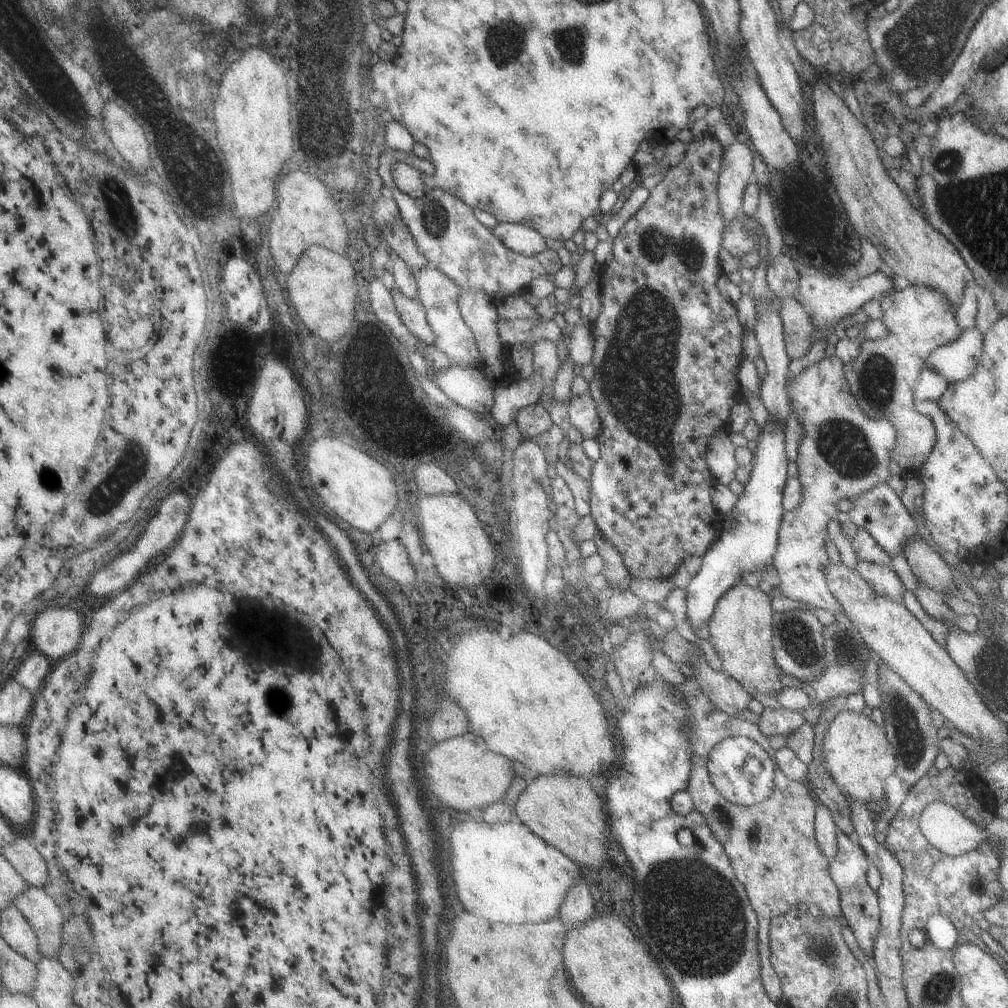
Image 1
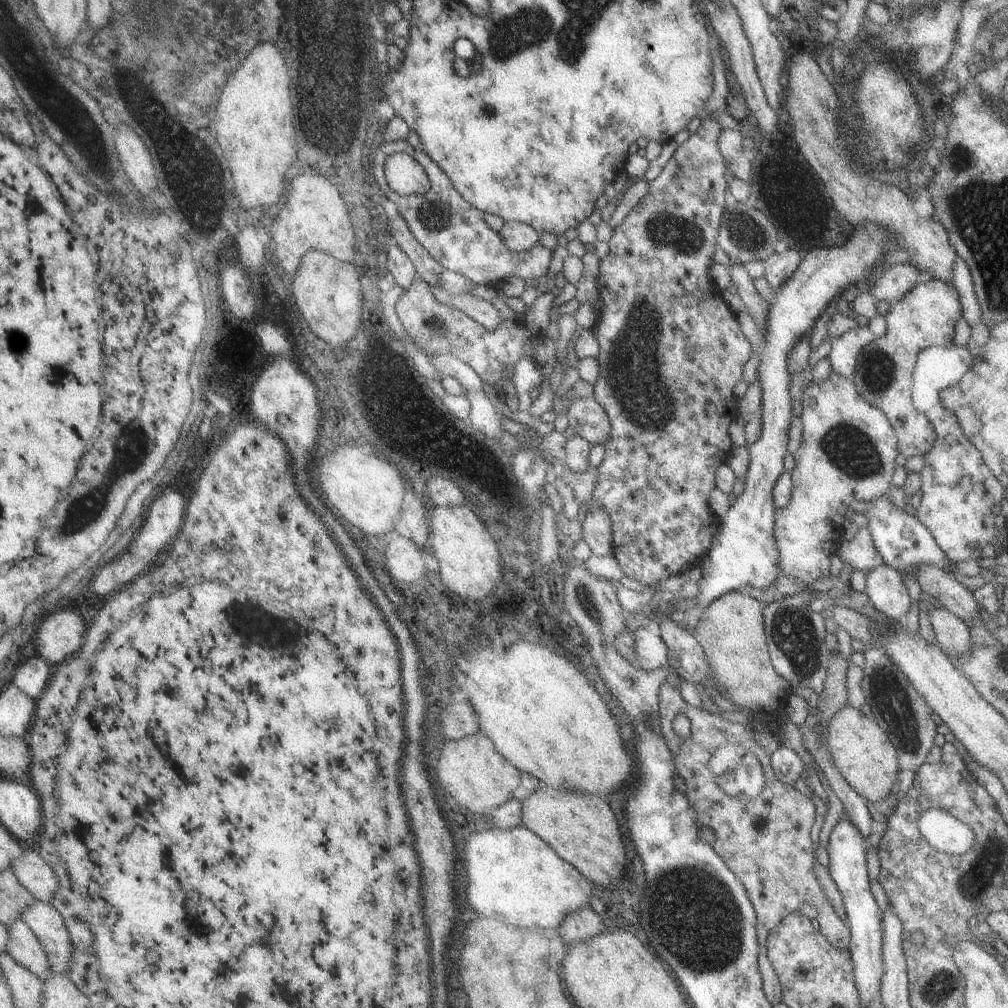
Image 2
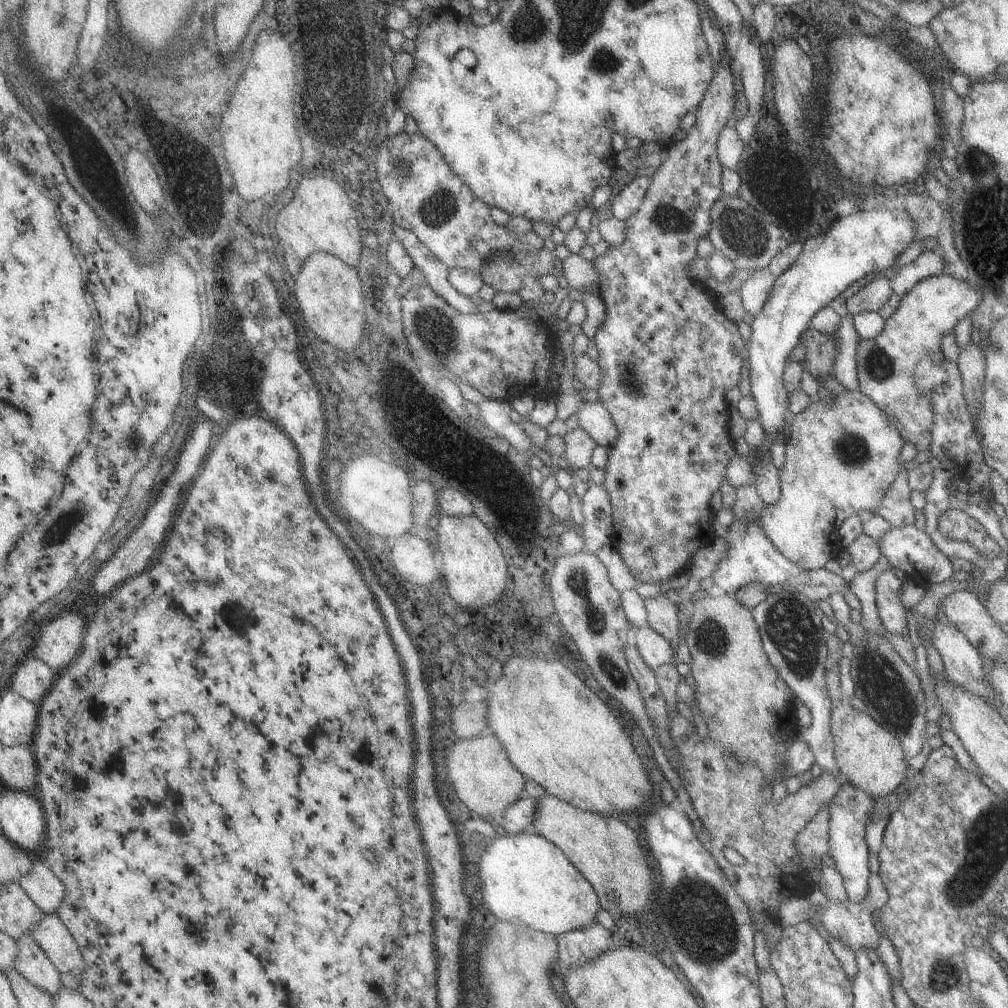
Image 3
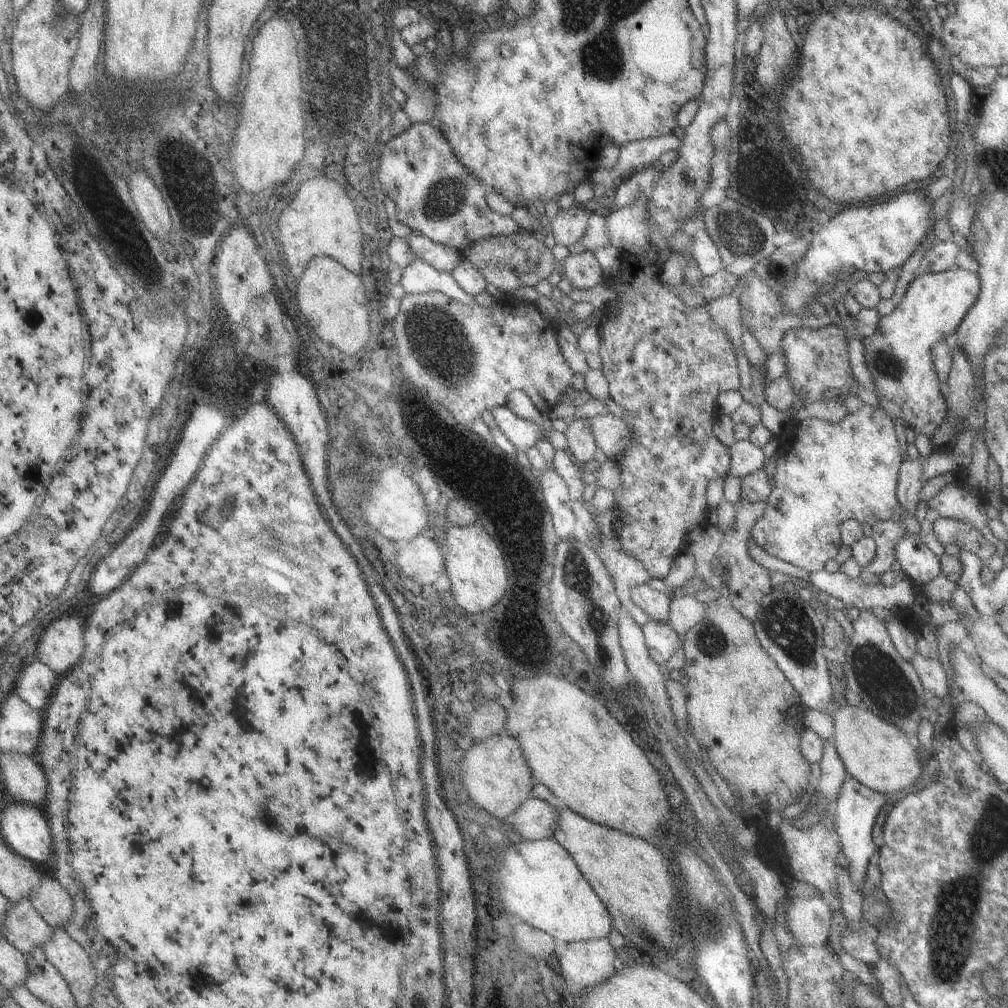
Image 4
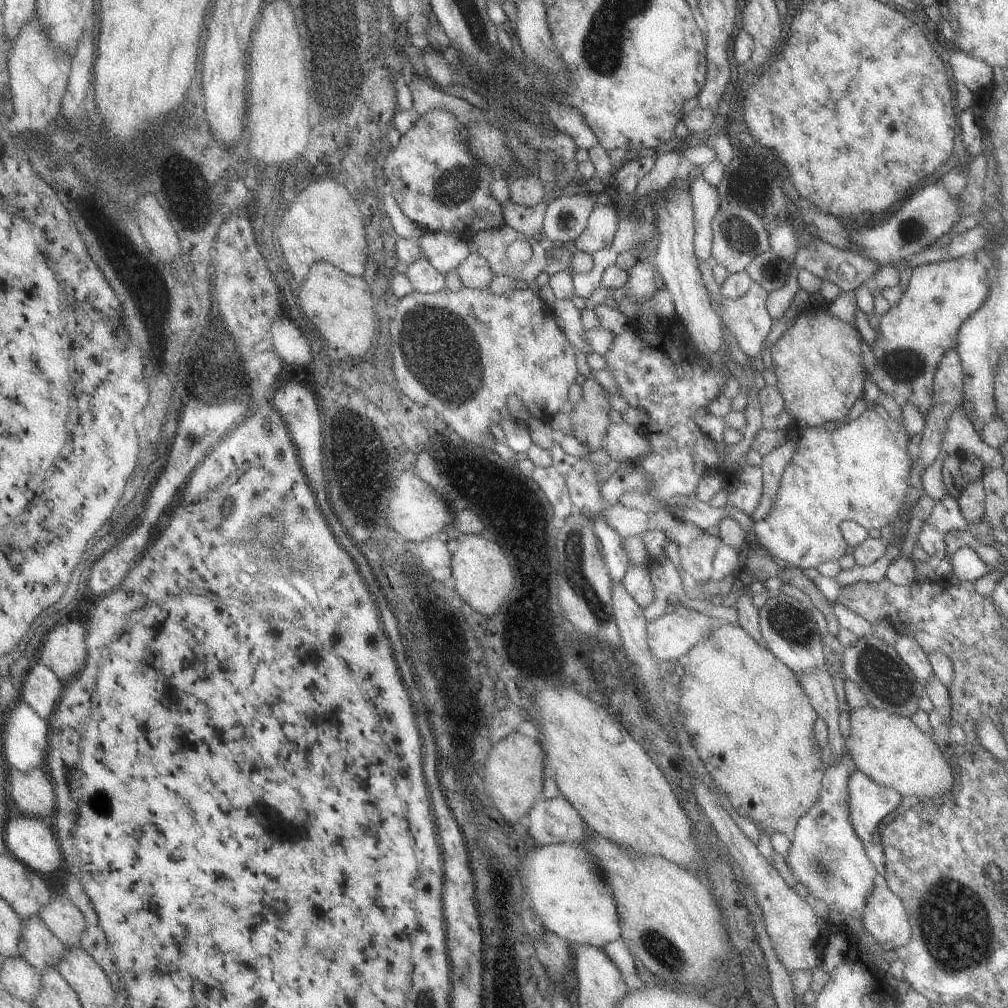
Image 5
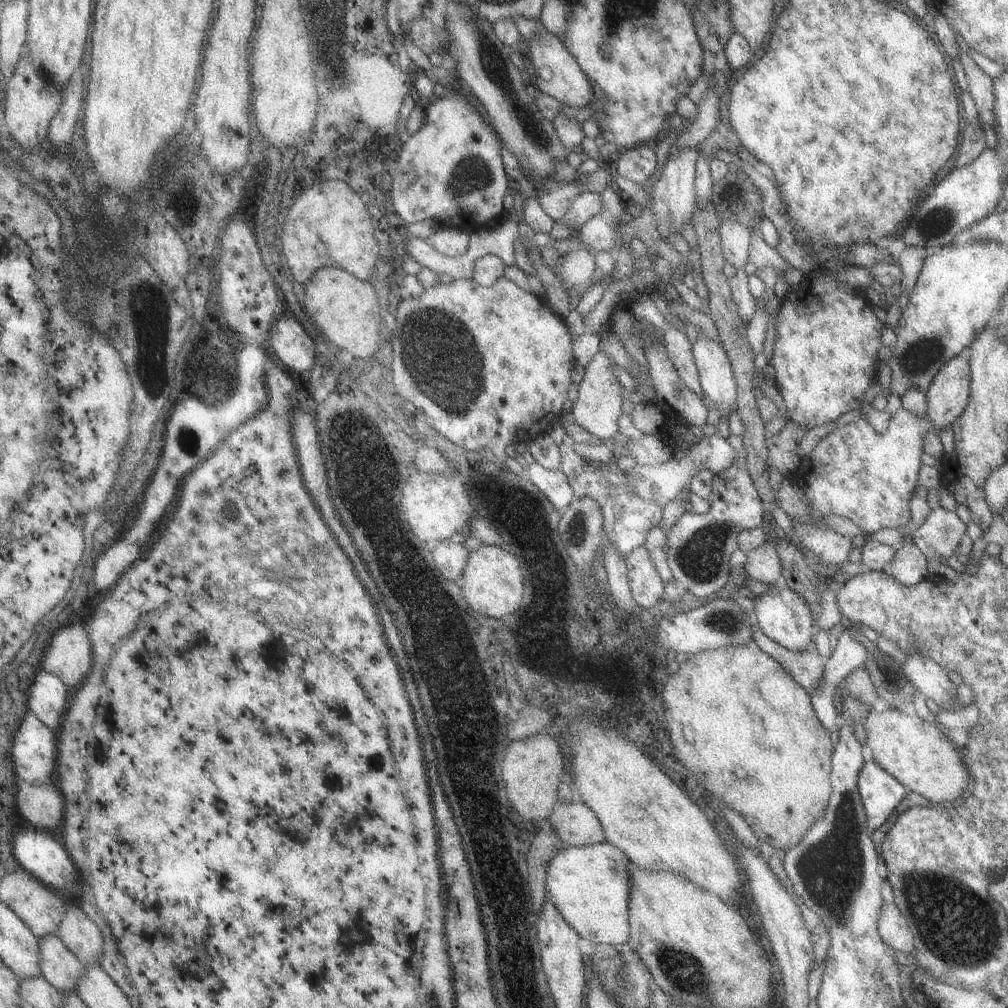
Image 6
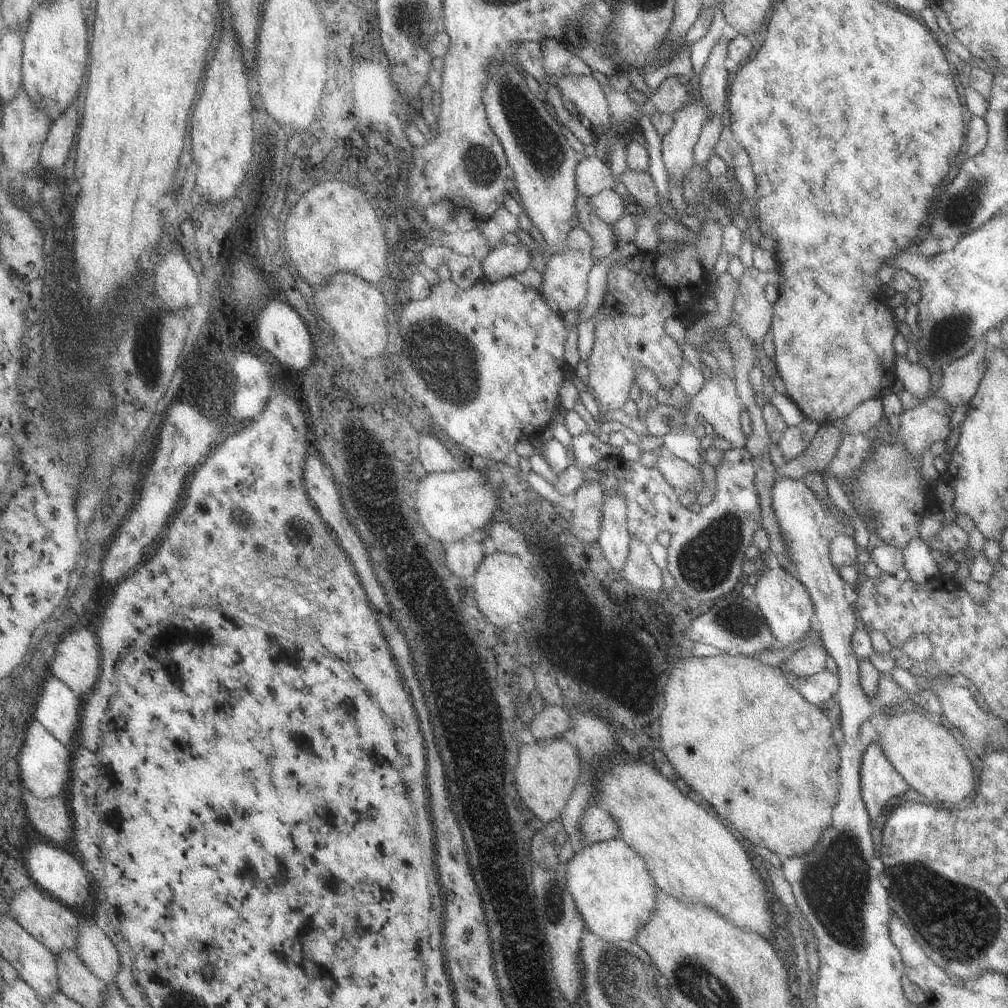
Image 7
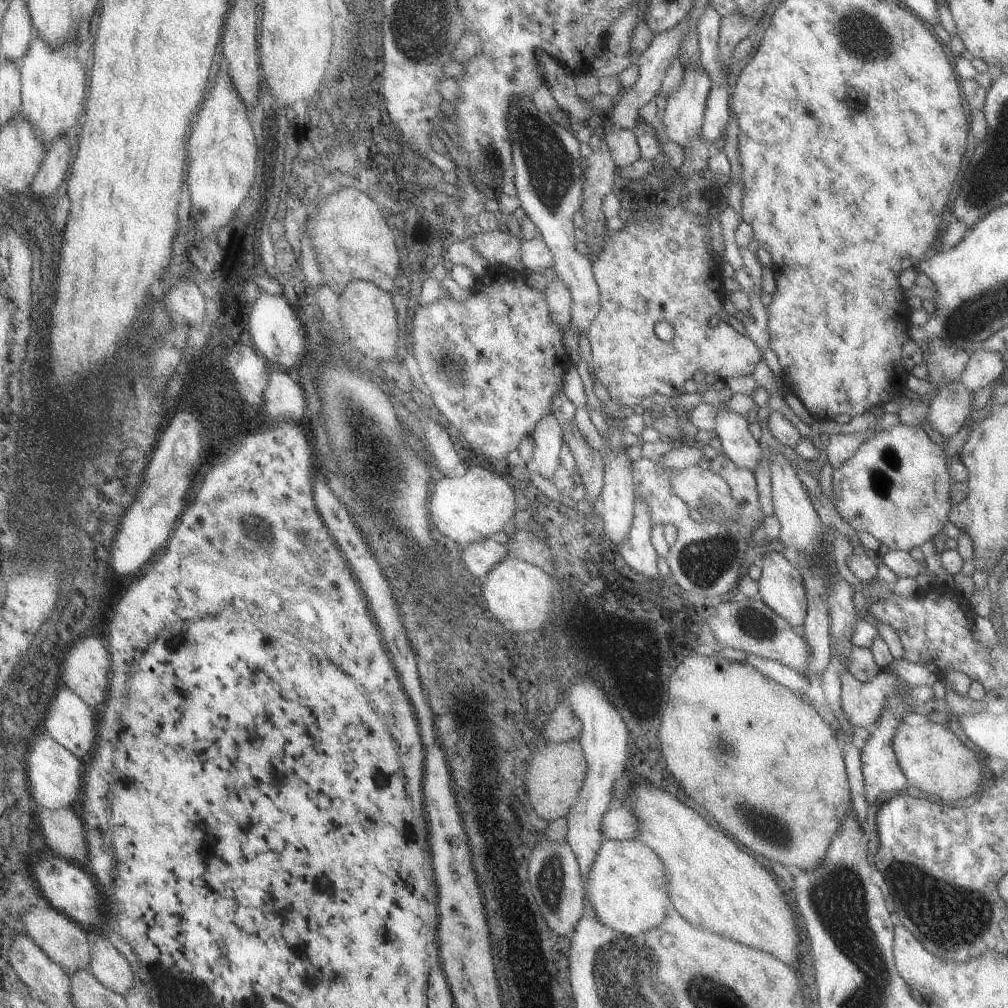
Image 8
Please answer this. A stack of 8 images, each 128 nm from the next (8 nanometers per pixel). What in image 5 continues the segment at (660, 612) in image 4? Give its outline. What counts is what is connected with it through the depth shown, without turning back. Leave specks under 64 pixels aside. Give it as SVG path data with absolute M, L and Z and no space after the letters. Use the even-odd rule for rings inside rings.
M632 563L621 582L634 602L643 609L654 602L654 585L650 580L650 569L646 565Z

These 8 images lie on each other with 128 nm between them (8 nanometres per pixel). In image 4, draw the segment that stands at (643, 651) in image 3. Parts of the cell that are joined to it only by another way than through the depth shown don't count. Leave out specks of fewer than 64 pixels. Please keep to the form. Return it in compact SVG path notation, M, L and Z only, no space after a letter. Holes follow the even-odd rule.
M648 620L641 628L650 658L652 658L658 666L663 667L668 658L683 644L683 637L678 636L678 634L672 630L669 621L654 622L654 620Z

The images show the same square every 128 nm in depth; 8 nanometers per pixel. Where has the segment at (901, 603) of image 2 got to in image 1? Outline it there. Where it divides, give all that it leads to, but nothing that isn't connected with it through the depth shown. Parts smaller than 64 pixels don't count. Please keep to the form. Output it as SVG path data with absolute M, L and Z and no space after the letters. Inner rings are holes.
M858 558L856 571L866 583L881 596L903 603L902 582L899 576L888 565L880 565Z

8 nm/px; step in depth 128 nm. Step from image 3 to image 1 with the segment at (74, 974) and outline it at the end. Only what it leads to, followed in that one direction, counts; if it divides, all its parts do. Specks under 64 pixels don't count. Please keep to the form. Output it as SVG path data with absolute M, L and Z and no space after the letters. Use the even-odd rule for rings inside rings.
M28 886L13 904L32 926L37 936L39 952L56 958L62 946L63 911L43 888Z

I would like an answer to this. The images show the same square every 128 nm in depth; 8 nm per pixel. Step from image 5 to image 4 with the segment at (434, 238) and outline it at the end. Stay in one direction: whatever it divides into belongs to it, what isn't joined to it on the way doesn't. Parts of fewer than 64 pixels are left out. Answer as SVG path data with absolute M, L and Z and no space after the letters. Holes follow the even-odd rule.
M413 232L406 239L414 252L415 259L430 264L438 272L449 273L464 258L460 251L457 252L444 244L438 244L420 233Z

